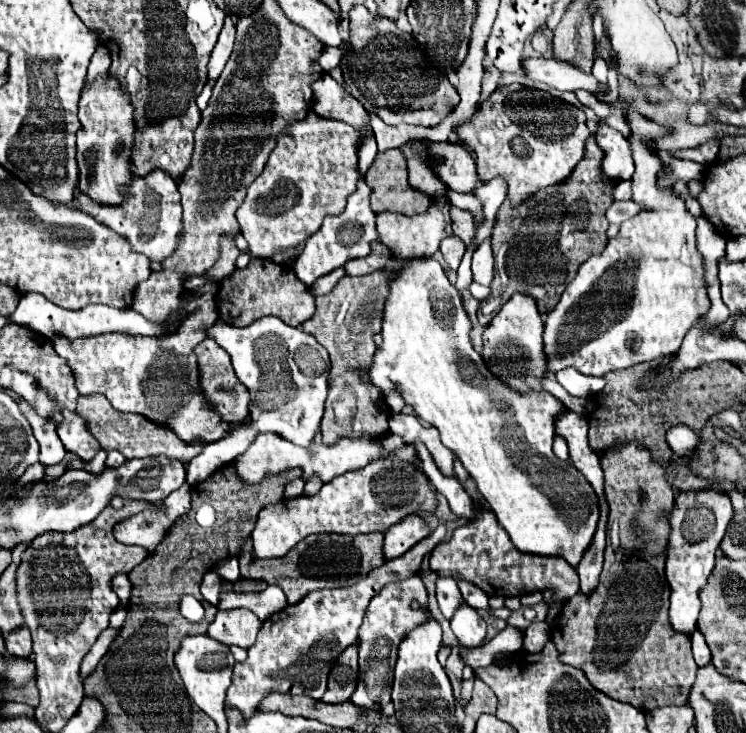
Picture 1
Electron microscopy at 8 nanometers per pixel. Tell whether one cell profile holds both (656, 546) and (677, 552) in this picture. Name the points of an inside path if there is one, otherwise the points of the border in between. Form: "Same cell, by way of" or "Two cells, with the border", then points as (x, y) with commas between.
Two cells, with the border (676, 492), (674, 511), (670, 516), (671, 532), (667, 547), (665, 573), (671, 590), (669, 619), (672, 623), (672, 628), (678, 632), (685, 632)

